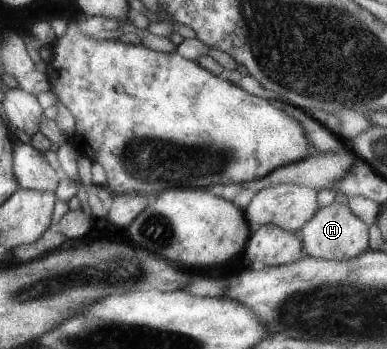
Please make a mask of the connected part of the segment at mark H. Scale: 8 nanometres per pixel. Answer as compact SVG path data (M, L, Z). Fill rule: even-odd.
M333 201L326 207L319 207L315 214L300 228L298 235L301 241L302 247L305 248L307 257L313 257L323 260L349 260L353 257L358 257L361 253L367 251L368 248L368 226L362 220L359 220L349 210L347 204L338 204Z

